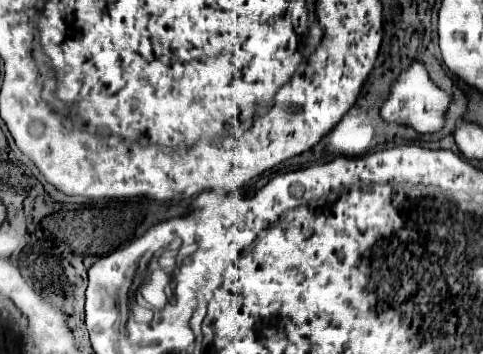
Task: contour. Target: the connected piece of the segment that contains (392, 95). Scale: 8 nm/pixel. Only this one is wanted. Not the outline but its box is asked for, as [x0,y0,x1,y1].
[380,61,452,133]

